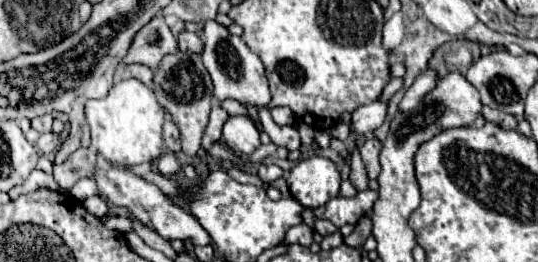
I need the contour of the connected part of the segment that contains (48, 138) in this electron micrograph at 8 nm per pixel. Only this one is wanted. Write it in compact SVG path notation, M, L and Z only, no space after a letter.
M43 133L37 141L37 149L43 153L43 155L49 155L49 153L55 153L59 149L61 141L55 133Z

